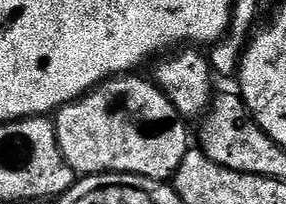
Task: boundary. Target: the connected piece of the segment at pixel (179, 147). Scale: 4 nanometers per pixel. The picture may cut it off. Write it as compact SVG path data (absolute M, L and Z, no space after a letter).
M121 76L118 78L109 78L107 82L102 82L94 87L90 93L83 94L70 105L64 106L61 110L55 111L54 121L56 123L56 139L58 140L58 148L62 152L62 156L70 164L70 168L76 171L77 175L87 176L89 174L133 174L134 176L142 176L149 178L155 182L168 182L175 179L178 168L182 164L184 157L190 153L190 145L188 146L188 130L185 119L180 117L180 113L174 108L174 104L170 101L167 94L156 85L155 81L144 78L136 78L140 76Z

